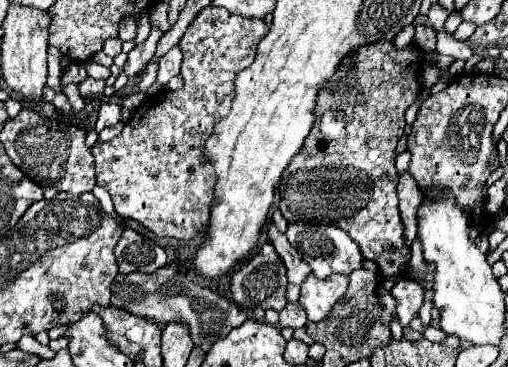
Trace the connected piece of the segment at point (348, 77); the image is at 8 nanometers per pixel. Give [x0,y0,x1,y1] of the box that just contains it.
[278,40,422,276]

